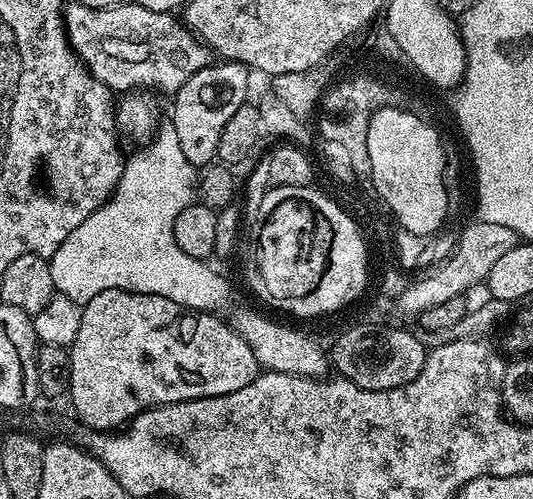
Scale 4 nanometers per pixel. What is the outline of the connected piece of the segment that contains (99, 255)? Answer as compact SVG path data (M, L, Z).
M162 121L151 141L138 150L141 150L138 154L128 157L113 195L98 210L91 212L91 216L87 216L87 220L83 220L83 224L79 224L79 228L75 228L75 232L71 232L71 236L67 236L48 258L57 293L67 296L67 300L84 304L95 300L99 292L126 290L163 296L189 312L221 312L229 302L228 280L216 274L208 261L187 256L187 252L175 244L175 220L183 208L194 205L199 174L187 156L183 156L183 148L179 148L179 135L175 133L173 121Z

